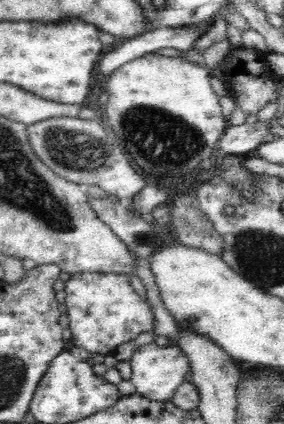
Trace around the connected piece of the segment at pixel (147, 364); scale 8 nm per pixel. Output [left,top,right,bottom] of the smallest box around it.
[129,342,189,401]

